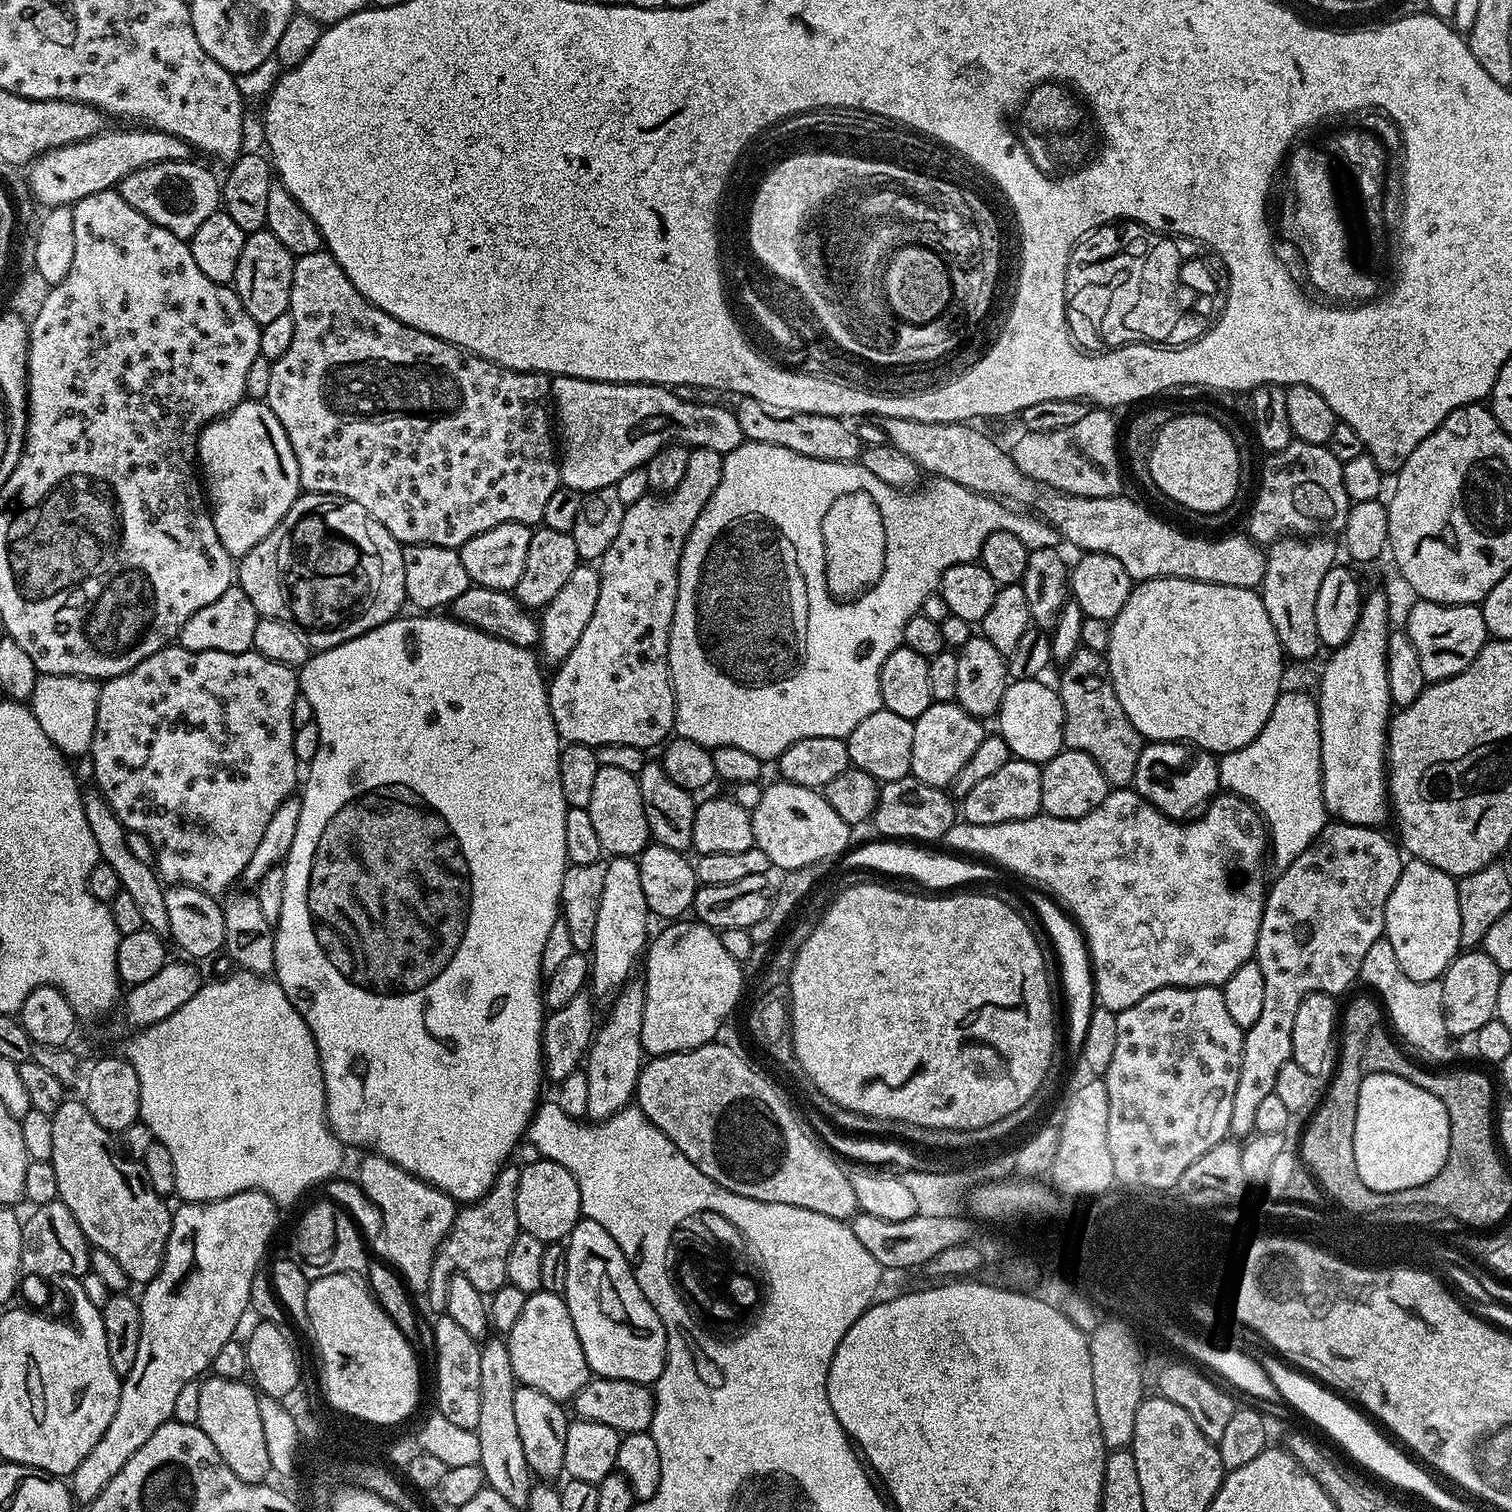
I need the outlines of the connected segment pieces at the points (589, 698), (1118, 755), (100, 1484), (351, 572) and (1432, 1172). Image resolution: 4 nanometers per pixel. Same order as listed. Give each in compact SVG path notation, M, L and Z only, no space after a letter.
M693 448L690 451L690 462L686 466L686 478L682 478L682 482L678 482L678 486L673 492L649 494L638 498L638 502L625 507L622 527L618 529L614 542L610 542L610 550L606 550L606 554L601 556L598 561L600 585L598 586L598 602L594 605L594 615L590 618L586 630L582 630L582 638L578 638L578 646L574 646L574 650L570 650L570 654L553 671L556 673L550 676L548 684L550 714L554 718L554 726L558 730L561 741L569 744L587 744L588 747L595 749L600 748L603 744L621 744L622 746L638 746L645 750L651 750L655 744L663 745L673 735L676 723L676 695L672 689L672 676L668 673L668 639L678 594L680 559L686 538L690 534L694 522L698 522L698 514L702 514L706 502L710 502L710 494L714 494L714 490L718 490L718 482L722 478L723 469L724 456L721 453L709 448Z
M1082 646L1074 658L1063 665L1061 672L1064 673L1060 676L1058 691L1065 714L1064 748L1090 754L1113 789L1129 787L1136 779L1138 758L1145 741L1130 718L1126 718L1118 694L1114 694L1107 659L1101 653Z
M239 1192L221 1200L184 1202L179 1206L181 1208L177 1207L172 1213L172 1229L164 1247L162 1266L152 1281L143 1285L141 1292L144 1293L138 1296L142 1338L138 1338L138 1355L134 1357L134 1366L122 1380L118 1410L114 1410L114 1418L110 1418L110 1426L106 1426L106 1434L102 1434L98 1446L94 1446L94 1450L82 1458L70 1477L72 1495L79 1503L81 1500L84 1506L102 1494L110 1478L114 1478L114 1474L118 1474L118 1470L130 1462L134 1453L146 1446L146 1438L150 1438L158 1426L173 1419L174 1402L182 1386L199 1381L211 1369L218 1350L222 1350L222 1346L226 1346L226 1342L237 1335L236 1327L244 1311L247 1313L250 1308L251 1283L264 1264L268 1243L276 1232L278 1205L265 1192Z
M304 492L296 497L296 501L290 506L290 510L284 515L282 522L278 522L278 526L274 530L270 530L270 534L266 534L266 538L262 538L262 542L258 542L258 546L254 546L254 550L239 557L238 587L246 590L246 598L250 598L250 602L254 602L257 617L278 618L278 622L286 622L286 626L294 626L294 630L298 630L298 634L306 641L309 649L323 650L338 646L342 642L350 642L350 638L358 638L362 634L382 626L387 620L395 620L397 616L401 615L403 608L400 607L405 607L408 599L406 570L402 567L403 557L404 548L392 537L390 530L386 530L386 526L382 526L382 522L370 518L370 514L366 514L365 508L358 506L358 502L342 499L334 502L334 497L330 494Z
M1371 1073L1370 1078L1365 1078L1360 1084L1358 1090L1358 1110L1357 1121L1354 1122L1354 1162L1357 1164L1358 1178L1366 1186L1370 1186L1372 1192L1390 1192L1398 1190L1408 1190L1410 1187L1422 1186L1442 1170L1446 1153L1450 1150L1450 1118L1446 1112L1446 1106L1430 1094L1430 1090L1422 1090L1422 1086L1414 1086L1413 1083L1396 1079L1394 1074L1390 1073Z

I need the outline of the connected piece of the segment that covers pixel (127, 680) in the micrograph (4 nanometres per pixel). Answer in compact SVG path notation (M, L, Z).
M169 646L150 654L150 658L138 662L138 666L134 666L126 674L113 676L112 679L100 684L97 724L94 726L90 751L92 776L96 779L94 784L110 806L112 813L124 824L125 829L128 832L142 834L150 841L156 852L154 867L161 881L169 885L189 884L220 898L235 885L232 884L235 880L239 881L243 877L246 862L250 862L250 854L254 854L258 842L262 842L262 834L266 834L266 826L269 825L270 818L274 818L274 810L278 810L278 806L282 806L282 802L293 795L298 788L298 780L296 784L298 761L292 741L294 731L292 711L297 695L297 673L278 662L270 662L270 658L254 650L191 652L179 646Z

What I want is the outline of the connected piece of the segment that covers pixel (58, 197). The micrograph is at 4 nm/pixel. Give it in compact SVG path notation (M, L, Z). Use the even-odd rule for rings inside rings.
M128 126L121 132L108 132L101 130L89 140L83 140L77 144L67 144L61 148L55 148L44 152L32 161L28 172L28 184L32 187L32 196L38 203L44 204L45 209L63 208L78 203L82 198L90 194L98 194L115 189L120 181L126 179L134 170L145 168L151 164L162 162L174 162L175 160L188 160L193 155L194 149L182 138L174 138L174 134L160 132L151 126Z

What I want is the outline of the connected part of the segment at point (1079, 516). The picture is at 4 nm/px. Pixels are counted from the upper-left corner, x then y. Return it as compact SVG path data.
M879 417L878 423L880 428L884 431L884 440L889 444L893 444L898 450L902 450L902 454L906 454L906 458L910 458L914 463L919 465L921 471L926 473L929 477L939 478L941 480L949 480L950 482L958 482L958 486L966 486L970 490L974 490L983 496L991 496L1001 502L1007 502L1012 506L1019 506L1024 510L1031 510L1039 519L1046 524L1051 524L1065 541L1069 540L1074 547L1080 548L1081 553L1097 552L1098 554L1110 554L1110 558L1118 558L1118 562L1122 562L1122 566L1126 566L1126 574L1130 574L1133 581L1139 582L1142 580L1155 580L1158 576L1181 576L1187 580L1201 580L1207 584L1221 584L1222 586L1234 586L1235 588L1250 588L1253 590L1259 589L1264 582L1264 571L1266 570L1266 552L1261 545L1253 542L1247 535L1241 536L1224 536L1221 540L1207 540L1204 536L1187 536L1184 532L1179 532L1172 524L1167 524L1164 520L1159 520L1154 513L1148 508L1143 508L1136 500L1131 500L1127 494L1119 496L1103 496L1102 498L1094 498L1093 496L1072 496L1069 492L1060 492L1057 488L1049 484L1038 482L1034 478L1030 478L1026 474L1022 474L1022 470L1018 470L1016 463L1012 461L1011 455L1007 451L1004 452L987 436L984 432L979 432L976 426L968 422L961 422L958 424L943 424L942 422L914 422L910 418L886 418Z

